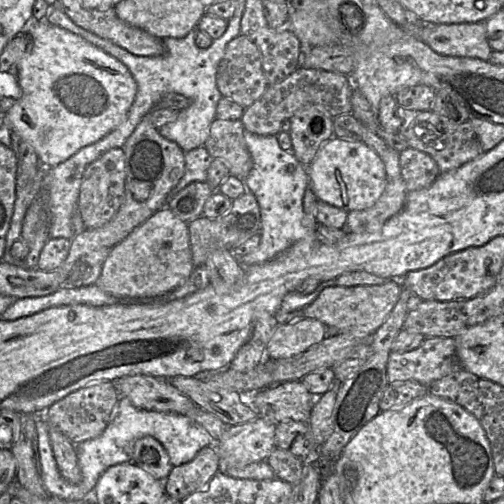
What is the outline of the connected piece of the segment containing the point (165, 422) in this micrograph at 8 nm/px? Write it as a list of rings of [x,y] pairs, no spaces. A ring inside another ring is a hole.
[[[120,396],[115,404],[115,414],[104,432],[97,438],[76,444],[76,454],[83,479],[80,484],[74,485],[67,482],[59,472],[49,439],[49,423],[44,418],[44,414],[36,416],[36,430],[42,483],[49,495],[68,501],[89,499],[98,479],[107,468],[132,460],[134,442],[143,436],[152,436],[162,444],[172,466],[191,461],[202,448],[215,444],[211,435],[188,416],[139,409],[127,397]]]

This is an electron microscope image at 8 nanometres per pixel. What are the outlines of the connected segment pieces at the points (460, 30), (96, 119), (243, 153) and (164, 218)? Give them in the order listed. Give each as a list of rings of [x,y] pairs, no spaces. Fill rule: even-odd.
[[[484,22],[427,24],[419,28],[419,38],[435,52],[488,61],[492,49]]]
[[[32,20],[20,34],[27,38],[27,48],[19,63],[17,84],[21,97],[6,112],[11,131],[28,142],[45,168],[55,167],[80,149],[100,141],[117,128],[128,115],[134,102],[137,84],[128,68],[113,56],[82,37],[48,23]]]
[[[215,118],[203,145],[213,159],[223,160],[230,175],[243,181],[253,167],[253,160],[244,139],[244,130],[241,120]]]
[[[164,206],[110,250],[95,284],[118,298],[157,297],[182,285],[193,268],[188,224]]]

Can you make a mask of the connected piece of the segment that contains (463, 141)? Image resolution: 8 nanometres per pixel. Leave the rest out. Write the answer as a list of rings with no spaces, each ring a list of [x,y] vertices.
[[[398,106],[398,116],[401,120],[398,133],[406,139],[410,147],[430,155],[441,173],[458,168],[484,153],[480,140],[468,120],[457,123],[431,109],[418,111],[401,106]]]

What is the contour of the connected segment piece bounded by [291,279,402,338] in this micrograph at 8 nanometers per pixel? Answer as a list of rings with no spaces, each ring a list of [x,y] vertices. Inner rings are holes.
[[[390,279],[380,285],[330,286],[322,290],[311,304],[291,313],[293,320],[317,319],[326,326],[338,328],[342,333],[349,333],[357,338],[371,338],[395,307],[401,291],[401,282],[396,279]]]

